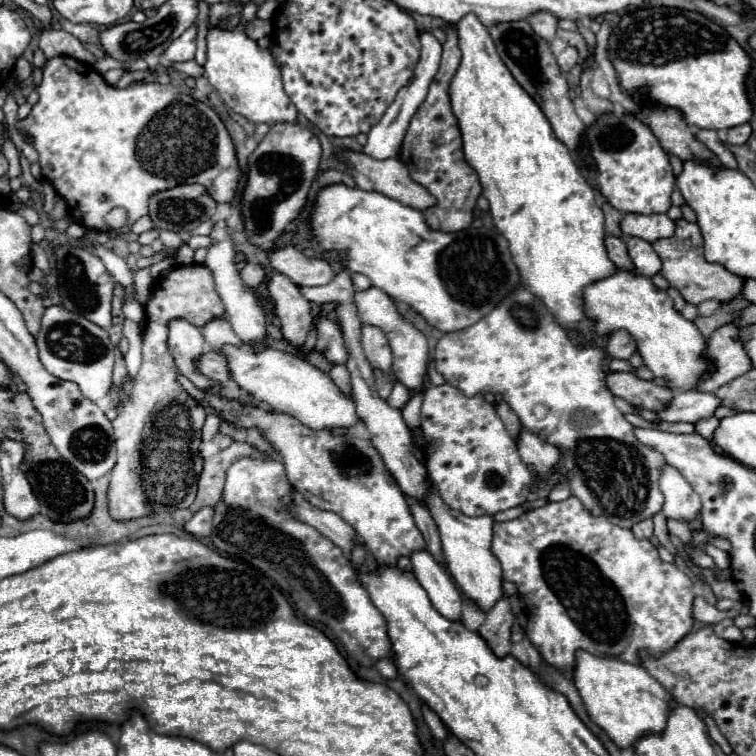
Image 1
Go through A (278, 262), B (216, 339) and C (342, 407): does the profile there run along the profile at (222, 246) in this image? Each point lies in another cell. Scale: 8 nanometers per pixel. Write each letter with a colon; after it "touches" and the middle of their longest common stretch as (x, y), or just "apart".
A: apart
B: touches (233, 331)
C: touches (252, 348)

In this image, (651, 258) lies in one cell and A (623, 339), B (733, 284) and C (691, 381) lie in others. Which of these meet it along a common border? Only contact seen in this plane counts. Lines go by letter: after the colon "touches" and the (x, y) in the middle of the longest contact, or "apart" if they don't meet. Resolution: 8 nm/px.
A: apart
B: touches (657, 256)
C: touches (643, 274)

